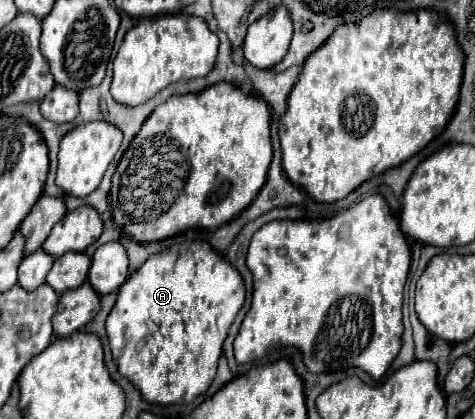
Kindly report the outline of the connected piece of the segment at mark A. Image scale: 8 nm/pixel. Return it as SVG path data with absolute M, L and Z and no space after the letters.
M186 241L148 257L148 261L120 287L116 305L106 319L110 349L118 371L130 379L150 403L192 403L210 387L216 375L222 343L242 309L244 295L246 287L242 275L222 253L214 251L208 241Z

